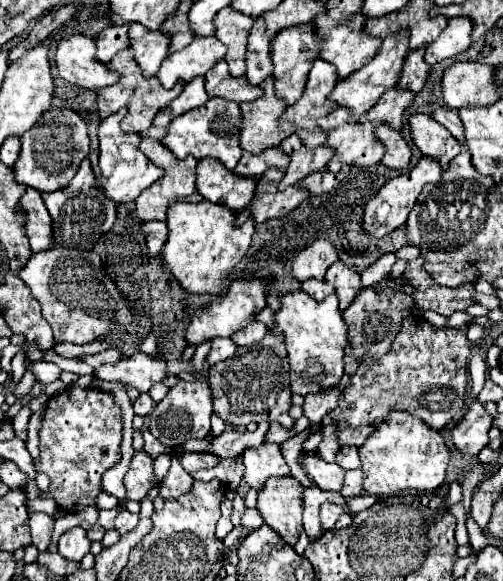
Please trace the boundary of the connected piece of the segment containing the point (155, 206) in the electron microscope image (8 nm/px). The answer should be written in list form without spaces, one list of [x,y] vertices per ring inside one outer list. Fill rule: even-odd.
[[[142,139],[140,141],[140,151],[158,167],[164,169],[164,177],[158,179],[156,183],[152,183],[138,199],[136,199],[136,215],[142,219],[142,221],[164,221],[164,215],[166,215],[166,209],[170,207],[170,203],[174,201],[180,201],[188,195],[192,195],[196,191],[194,187],[194,181],[196,181],[196,159],[192,157],[186,157],[186,159],[176,159],[160,141],[154,141],[154,139]]]

